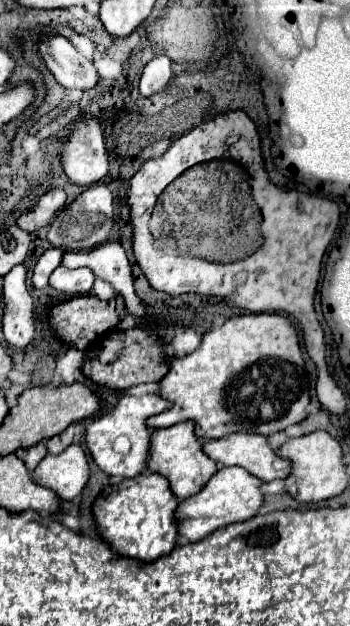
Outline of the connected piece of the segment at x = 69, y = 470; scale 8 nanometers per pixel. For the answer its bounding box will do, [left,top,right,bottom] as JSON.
[32,444,88,500]

